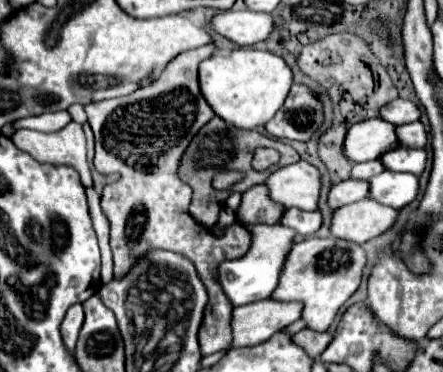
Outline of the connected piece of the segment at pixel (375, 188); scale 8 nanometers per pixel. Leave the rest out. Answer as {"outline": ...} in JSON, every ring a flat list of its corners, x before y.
{"outline":[[382,172,370,178,370,198,378,204,390,208,402,208,410,204,418,194,418,178,410,174,396,174,396,172]]}

